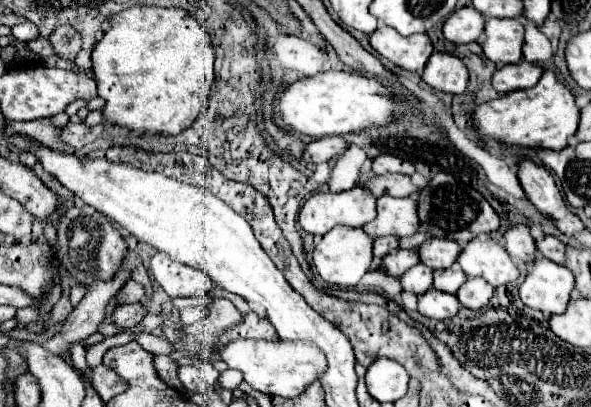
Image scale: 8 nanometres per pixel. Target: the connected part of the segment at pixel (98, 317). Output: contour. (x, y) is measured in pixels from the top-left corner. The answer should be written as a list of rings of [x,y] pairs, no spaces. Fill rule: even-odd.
[[[124,260],[120,270],[110,280],[94,280],[92,284],[88,284],[86,296],[70,312],[66,324],[62,326],[62,332],[52,336],[44,346],[48,350],[52,350],[54,354],[60,354],[60,350],[64,346],[70,346],[76,340],[92,336],[104,320],[108,302],[116,296],[116,292],[126,284],[128,278],[130,278],[130,272],[128,272],[126,260]]]

